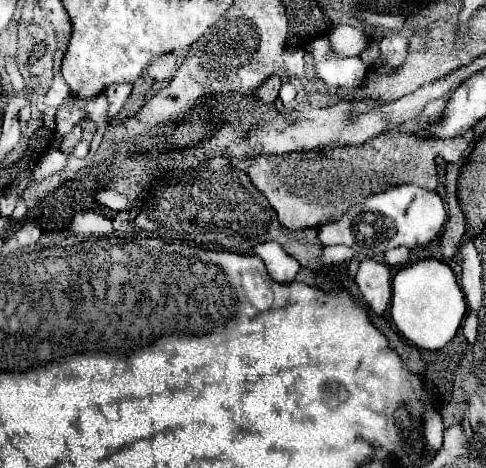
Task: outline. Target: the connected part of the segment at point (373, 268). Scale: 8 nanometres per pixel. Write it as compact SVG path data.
M364 258L360 262L356 284L360 288L360 294L368 308L374 314L382 314L390 302L392 296L392 280L390 280L390 268L382 262L376 262L372 258Z

